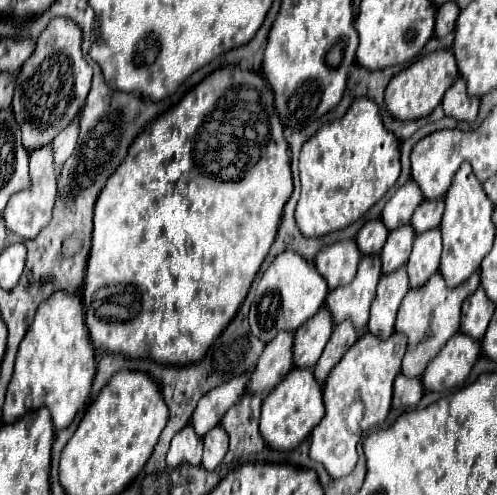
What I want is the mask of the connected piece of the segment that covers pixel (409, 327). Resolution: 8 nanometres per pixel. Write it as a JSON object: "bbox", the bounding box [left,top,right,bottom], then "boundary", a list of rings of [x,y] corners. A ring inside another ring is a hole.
{"bbox":[395,273,479,377],"boundary":[[[435,273],[427,281],[427,285],[419,287],[419,289],[409,289],[409,293],[405,295],[405,299],[399,307],[397,323],[395,323],[395,331],[407,335],[407,339],[409,339],[409,347],[407,347],[405,357],[403,357],[403,369],[401,369],[403,375],[419,377],[423,373],[423,369],[427,367],[427,363],[431,361],[431,357],[435,357],[435,353],[439,353],[443,343],[459,331],[461,303],[477,287],[479,287],[479,273],[473,273],[465,283],[461,283],[455,289],[449,289],[445,285],[441,273]]]}

